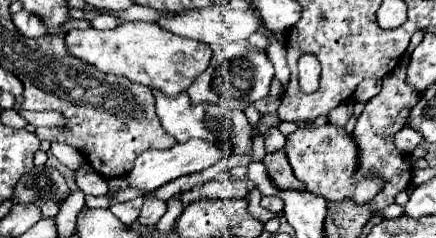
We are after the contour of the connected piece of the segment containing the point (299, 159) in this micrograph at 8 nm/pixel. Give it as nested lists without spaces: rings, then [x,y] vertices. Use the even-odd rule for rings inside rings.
[[[326,123],[322,127],[298,127],[294,133],[288,135],[284,151],[288,155],[288,161],[294,169],[294,175],[306,183],[308,191],[326,199],[328,203],[352,199],[356,205],[364,205],[378,195],[386,181],[380,175],[370,175],[356,179],[358,169],[358,147],[352,133],[346,133],[344,127],[336,127],[332,123]]]

